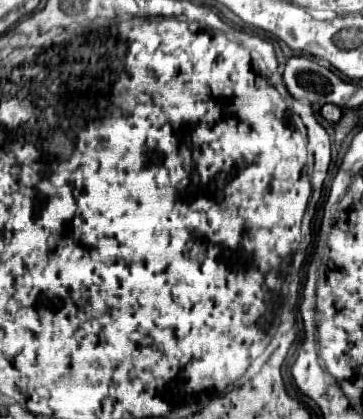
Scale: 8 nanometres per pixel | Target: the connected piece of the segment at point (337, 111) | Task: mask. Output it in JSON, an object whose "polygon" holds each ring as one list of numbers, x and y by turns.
{"polygon":[[325,104,323,108,321,108,321,116,327,120,327,122,339,122,341,120,341,114,343,114,343,110,339,108,339,106,333,106,333,104]]}

